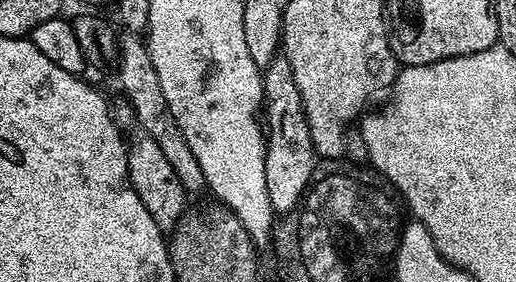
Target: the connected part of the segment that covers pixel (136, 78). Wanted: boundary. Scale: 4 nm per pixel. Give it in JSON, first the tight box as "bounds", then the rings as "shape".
{"bounds":[117,34,207,194],"shape":[[[123,34],[118,41],[117,65],[118,79],[120,85],[128,97],[139,125],[144,129],[145,136],[150,137],[160,147],[164,157],[171,164],[176,172],[176,177],[185,187],[187,194],[203,191],[207,188],[204,173],[200,170],[199,163],[188,147],[187,140],[184,139],[183,132],[180,131],[179,124],[176,123],[171,109],[168,107],[167,99],[161,90],[159,75],[152,64],[149,49],[142,45],[141,40],[133,34]]]}

